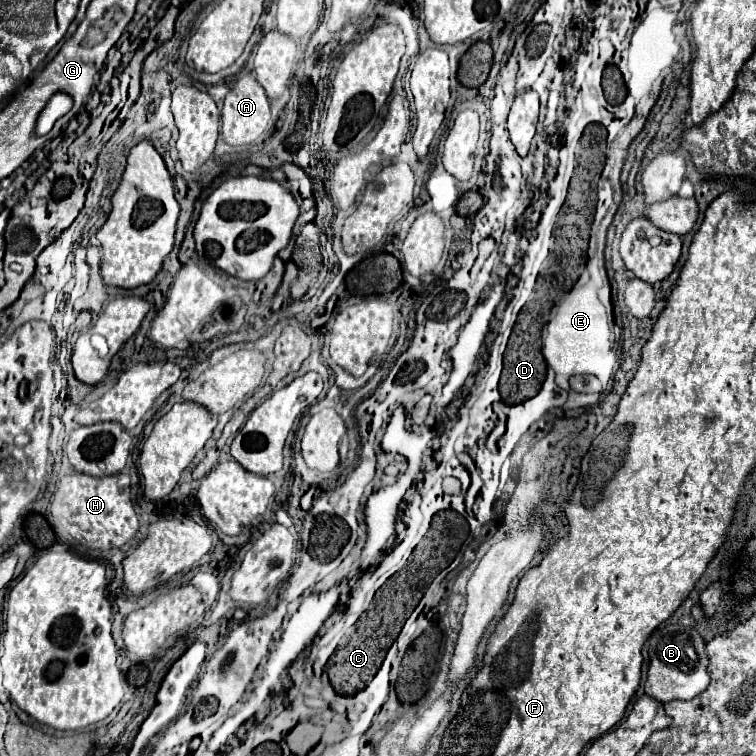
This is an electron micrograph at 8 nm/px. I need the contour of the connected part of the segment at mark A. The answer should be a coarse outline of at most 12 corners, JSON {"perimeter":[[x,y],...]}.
{"perimeter":[[251,72],[233,82],[221,110],[231,146],[265,132],[269,98]]}

